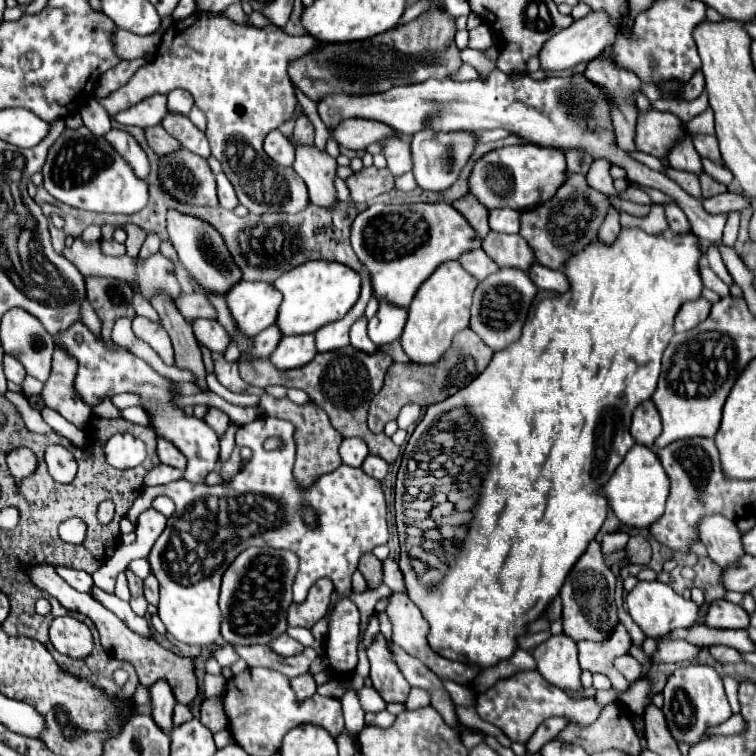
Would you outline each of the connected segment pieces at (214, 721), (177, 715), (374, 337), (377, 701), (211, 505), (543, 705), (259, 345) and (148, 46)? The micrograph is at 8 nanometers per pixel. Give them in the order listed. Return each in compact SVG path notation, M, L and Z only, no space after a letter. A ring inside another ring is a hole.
M209 697L203 701L201 705L201 723L205 723L205 727L209 727L213 733L227 729L229 719L223 707L223 697Z
M179 703L179 705L175 707L175 713L173 713L173 723L175 723L175 727L177 727L177 725L181 725L181 723L185 723L185 721L189 721L189 719L193 719L191 709L189 709L187 705Z
M379 303L377 315L369 321L369 339L377 347L385 347L401 337L407 321L407 309L391 303Z
M373 687L359 689L357 697L359 697L361 707L363 707L365 713L375 713L375 711L383 711L385 709L385 701L381 699L381 695Z
M261 415L255 421L239 427L237 445L253 449L253 459L241 467L241 473L249 473L249 475L237 473L231 481L227 481L225 485L217 485L217 487L191 485L187 479L177 479L177 481L171 481L167 485L143 489L145 493L167 495L177 505L175 513L167 521L165 531L155 541L155 545L149 553L149 563L151 563L153 575L157 577L160 587L159 617L165 623L167 633L171 633L181 643L197 645L197 647L217 643L219 623L221 623L221 611L217 607L217 597L219 597L221 575L229 567L229 563L251 545L289 549L299 557L299 571L295 575L295 585L293 585L293 599L297 603L301 603L307 597L309 587L317 579L323 579L323 577L331 579L335 585L335 591L341 595L341 599L333 605L333 609L329 613L329 631L325 637L325 653L323 655L327 657L329 669L333 675L347 677L357 667L357 643L359 643L359 609L349 599L351 577L357 571L361 555L373 551L379 545L387 545L387 541L389 541L387 503L385 503L381 483L377 479L365 475L361 469L341 465L335 471L321 475L309 489L301 489L295 483L295 475L293 475L295 441L293 441L293 425L289 421ZM269 437L279 437L281 447L275 451L265 451L263 441L267 441ZM303 507L309 507L317 513L315 527L309 527L303 521L303 513L301 513ZM197 531L209 531L209 533L207 533L207 537L201 539L201 537L197 537Z
M537 669L521 671L515 673L513 677L501 679L477 697L477 713L481 715L481 719L497 725L505 735L509 735L511 741L517 743L527 743L527 739L535 733L535 729L551 717L565 717L569 725L587 727L589 723L599 719L603 709L605 705L599 703L595 697L575 699L563 693L561 689L545 681Z
M271 325L267 327L265 331L261 331L259 335L255 335L255 341L253 341L253 351L249 355L249 359L257 359L257 357L269 357L277 343L281 341L281 329L277 325Z
M117 29L117 33L113 35L113 41L115 41L117 53L121 59L137 59L137 57L143 57L147 51L155 53L161 37L159 35L141 37L141 35L129 33L125 29Z

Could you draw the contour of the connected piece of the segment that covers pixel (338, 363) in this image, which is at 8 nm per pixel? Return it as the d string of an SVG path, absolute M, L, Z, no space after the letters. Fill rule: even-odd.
M207 293L207 297L211 299L211 303L217 307L219 313L219 323L225 327L225 331L237 341L239 351L241 351L241 359L239 359L239 375L245 383L253 385L253 387L261 387L265 389L267 385L283 385L283 387L297 387L303 389L311 401L315 401L321 409L325 409L325 413L329 415L333 427L343 435L343 437L361 437L369 451L381 459L385 459L387 463L393 463L399 455L399 447L385 435L385 433L371 433L367 427L367 409L369 409L369 399L373 399L385 381L387 369L391 367L391 357L383 351L377 351L373 355L365 355L363 351L357 351L355 347L343 347L337 351L329 351L329 353L317 353L315 359L311 363L307 363L305 367L299 369L289 369L289 371L279 371L277 367L273 367L273 363L269 359L257 359L257 361L245 361L245 353L251 347L253 337L245 337L241 333L241 329L237 327L225 297L221 295L211 295Z

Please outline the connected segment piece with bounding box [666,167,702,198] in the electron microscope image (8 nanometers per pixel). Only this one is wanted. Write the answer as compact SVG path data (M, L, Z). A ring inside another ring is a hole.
M668 168L666 174L674 180L685 192L701 198L701 186L698 177L690 172Z

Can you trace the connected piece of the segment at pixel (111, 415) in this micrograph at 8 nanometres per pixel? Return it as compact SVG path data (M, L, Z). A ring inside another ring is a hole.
M105 399L103 403L99 403L99 405L93 409L93 413L95 413L97 417L105 417L105 419L117 419L117 417L121 417L121 411L111 403L111 399Z

